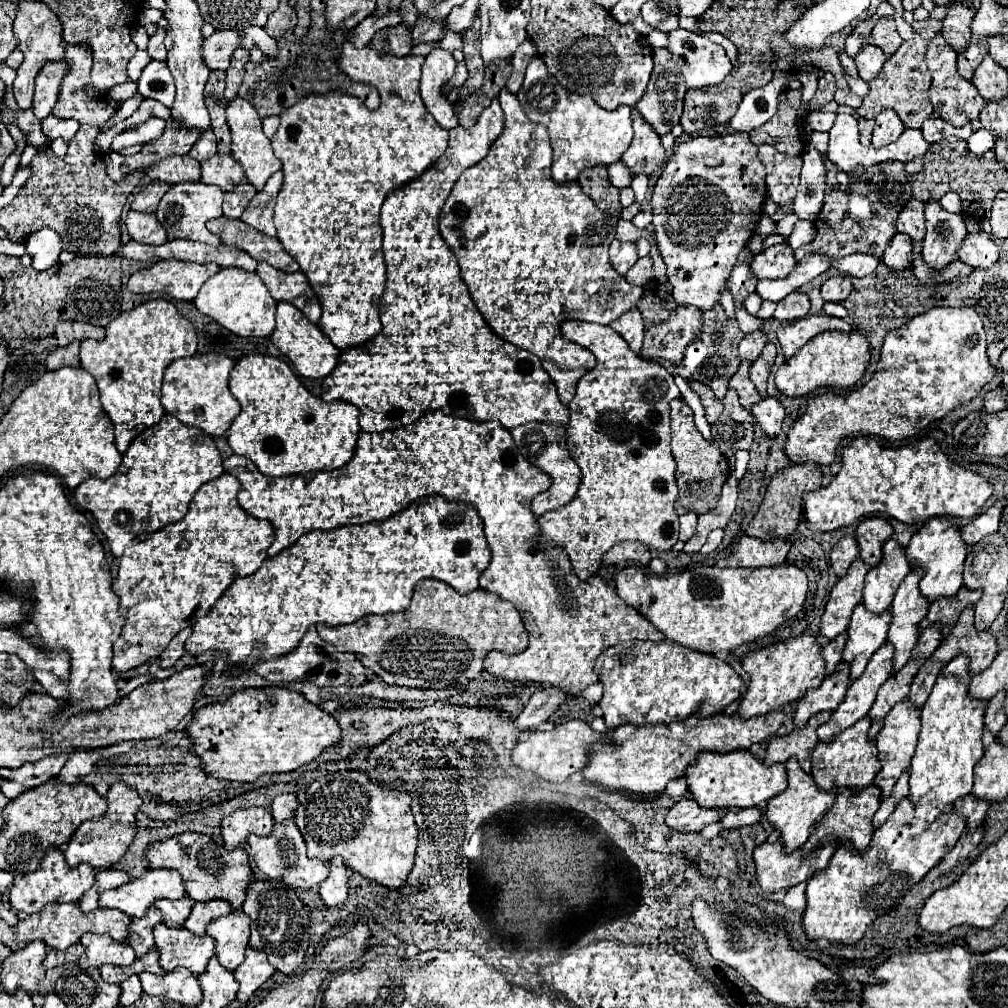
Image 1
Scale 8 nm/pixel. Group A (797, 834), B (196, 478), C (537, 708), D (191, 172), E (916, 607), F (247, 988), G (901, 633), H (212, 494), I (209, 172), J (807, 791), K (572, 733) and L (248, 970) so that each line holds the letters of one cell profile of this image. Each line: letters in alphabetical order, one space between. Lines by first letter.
A J
B
C
D
E G
F L
H
I
K

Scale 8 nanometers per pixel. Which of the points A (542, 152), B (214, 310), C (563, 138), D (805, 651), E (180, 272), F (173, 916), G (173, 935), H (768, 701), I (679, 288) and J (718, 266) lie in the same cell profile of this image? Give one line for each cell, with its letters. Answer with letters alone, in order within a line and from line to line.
A
B
C
D H
E
F
G
I J

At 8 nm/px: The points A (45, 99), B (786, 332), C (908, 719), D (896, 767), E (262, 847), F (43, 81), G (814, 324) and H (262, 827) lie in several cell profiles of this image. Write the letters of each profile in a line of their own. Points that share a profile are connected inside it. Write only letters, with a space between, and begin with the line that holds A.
A F
B G
C D
E
H

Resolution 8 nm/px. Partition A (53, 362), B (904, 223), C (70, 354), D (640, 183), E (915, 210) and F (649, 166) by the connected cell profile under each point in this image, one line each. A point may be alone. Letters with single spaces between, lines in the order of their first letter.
A C
B E
D
F

